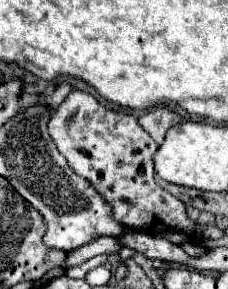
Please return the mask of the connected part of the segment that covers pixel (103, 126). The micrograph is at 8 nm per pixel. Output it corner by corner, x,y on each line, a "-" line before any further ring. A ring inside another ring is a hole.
72,91
52,113
48,133
58,151
66,157
72,171
88,179
90,185
96,187
96,191
108,201
112,207
112,217
118,223
148,233
176,231
190,241
202,239
196,221
192,221
186,213
186,205
174,195
166,193
154,181
152,155
156,153
158,145
140,127
134,115
106,109
90,93

